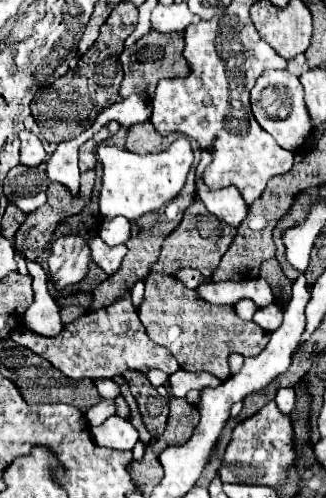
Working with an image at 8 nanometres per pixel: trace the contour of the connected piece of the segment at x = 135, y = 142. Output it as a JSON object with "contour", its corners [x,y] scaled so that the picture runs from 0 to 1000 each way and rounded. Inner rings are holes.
{"contour":[[[414,251],[396,259],[390,271],[390,287],[383,295],[420,311],[445,311],[445,307],[488,307],[506,303],[537,279],[549,279],[549,271],[488,271],[488,263],[469,259],[433,259],[433,251]]]}

